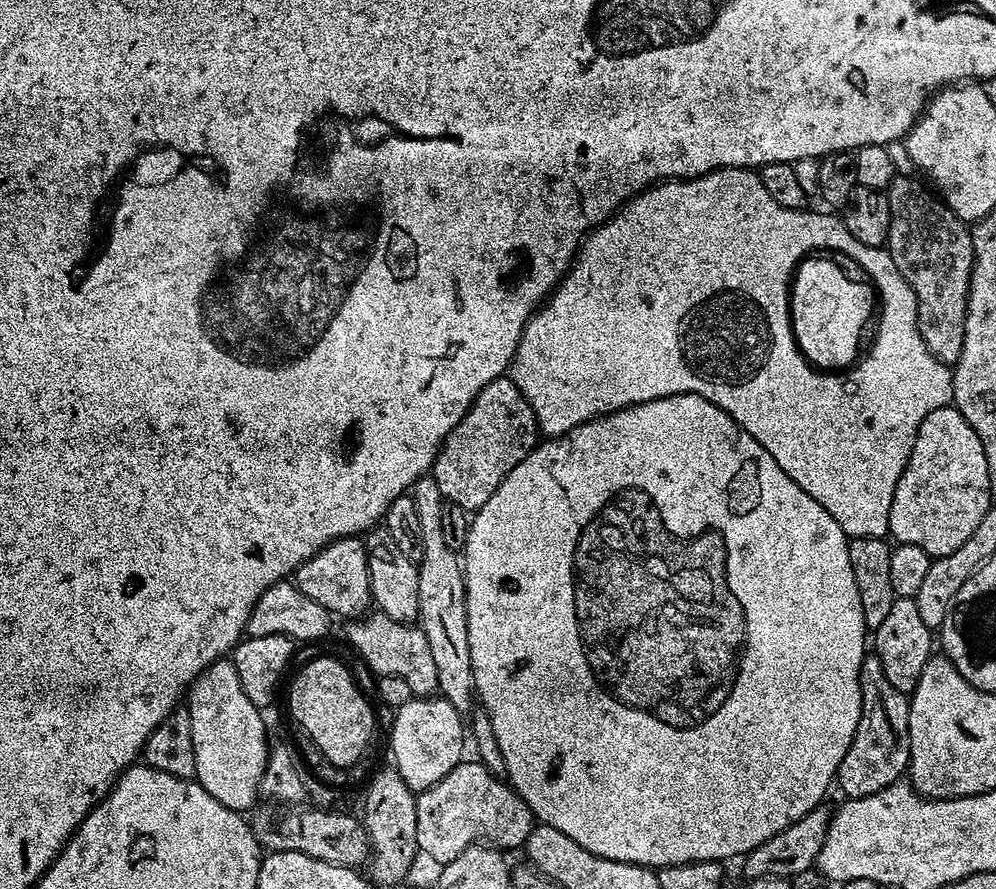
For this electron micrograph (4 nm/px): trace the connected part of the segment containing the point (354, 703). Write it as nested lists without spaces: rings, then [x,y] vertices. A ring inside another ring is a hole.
[[[332,656],[310,661],[288,688],[288,712],[328,763],[348,769],[354,762],[365,759],[364,751],[376,728],[376,716],[351,670],[342,661]]]

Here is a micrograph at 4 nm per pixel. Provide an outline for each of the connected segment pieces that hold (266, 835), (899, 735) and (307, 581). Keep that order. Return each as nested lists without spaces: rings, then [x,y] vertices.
[[[292,806],[288,812],[275,816],[272,812],[260,812],[251,817],[252,832],[261,849],[268,852],[297,852],[310,854],[322,862],[334,862],[338,866],[356,868],[369,859],[370,849],[367,830],[359,819],[344,812],[327,812],[324,808],[304,808]]]
[[[874,654],[865,655],[860,667],[860,693],[862,714],[858,730],[852,739],[846,758],[836,772],[835,783],[848,798],[862,798],[866,794],[878,794],[886,786],[897,783],[900,776],[909,771],[910,746],[908,745],[908,701],[903,692],[894,690],[886,678],[880,660]]]
[[[343,536],[332,540],[318,554],[314,554],[294,573],[294,583],[306,594],[306,598],[314,598],[318,606],[322,606],[333,617],[348,616],[359,618],[369,611],[372,604],[370,590],[370,566],[366,546],[360,536]]]

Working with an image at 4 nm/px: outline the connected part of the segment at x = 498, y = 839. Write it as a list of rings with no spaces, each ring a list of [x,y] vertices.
[[[468,763],[454,766],[446,778],[434,782],[434,786],[416,796],[417,846],[436,866],[454,862],[462,850],[481,838],[501,850],[519,849],[526,843],[534,827],[534,817],[528,803],[511,784],[493,774],[485,764]]]

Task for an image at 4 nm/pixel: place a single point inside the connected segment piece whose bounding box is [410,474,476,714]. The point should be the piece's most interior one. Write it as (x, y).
(441, 591)

